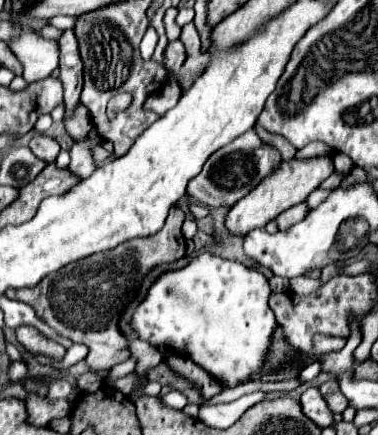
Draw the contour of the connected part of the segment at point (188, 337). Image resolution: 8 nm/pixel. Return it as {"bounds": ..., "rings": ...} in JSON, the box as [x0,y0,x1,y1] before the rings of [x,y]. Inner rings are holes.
{"bounds":[131,252,277,388],"rings":[[[201,252],[185,268],[163,272],[149,288],[147,296],[131,316],[131,328],[141,340],[147,340],[155,348],[169,348],[187,356],[201,366],[223,388],[235,388],[243,382],[251,382],[267,364],[271,340],[277,330],[275,314],[269,306],[271,288],[267,278],[237,260],[227,260],[209,252]]]}

